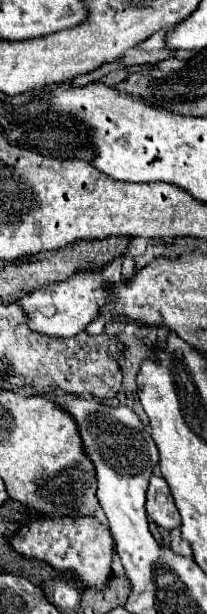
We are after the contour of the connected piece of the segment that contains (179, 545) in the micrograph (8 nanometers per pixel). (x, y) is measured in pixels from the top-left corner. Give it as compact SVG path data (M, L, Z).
M179 528L171 530L171 548L173 548L177 554L191 556L191 546L181 538L181 530L179 530Z

